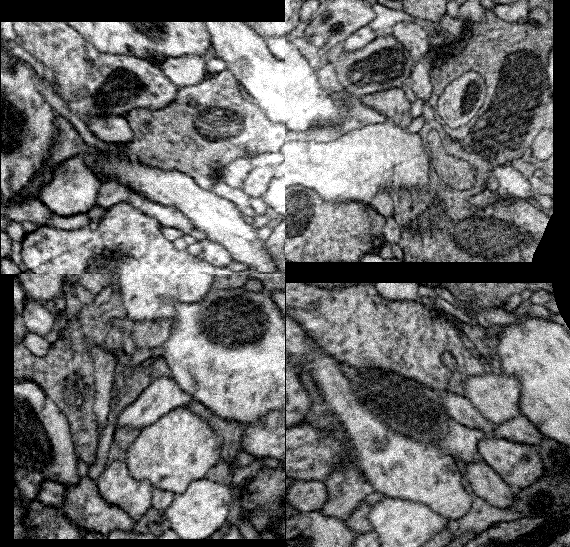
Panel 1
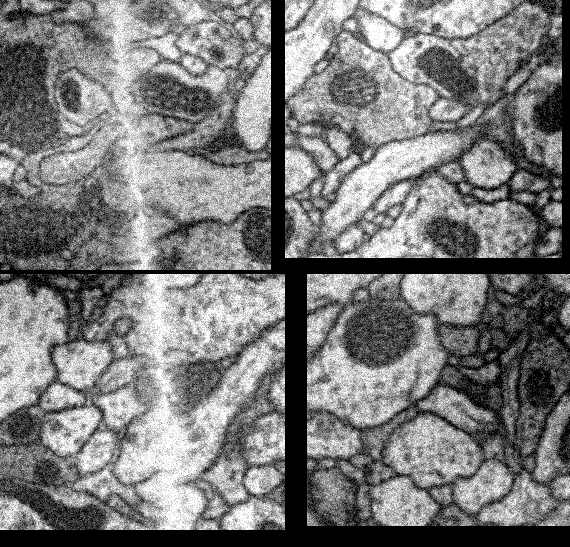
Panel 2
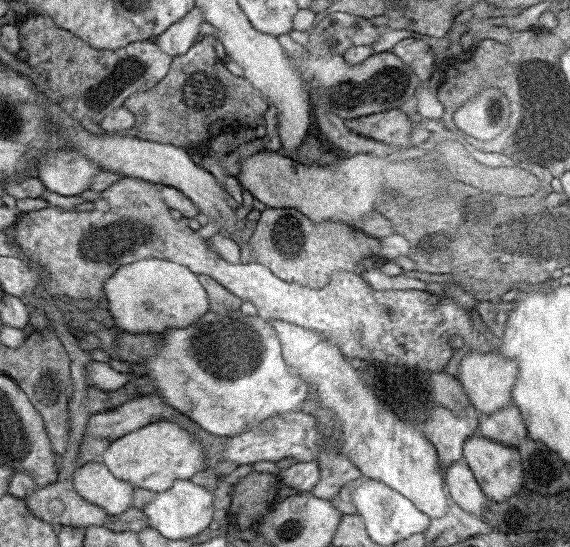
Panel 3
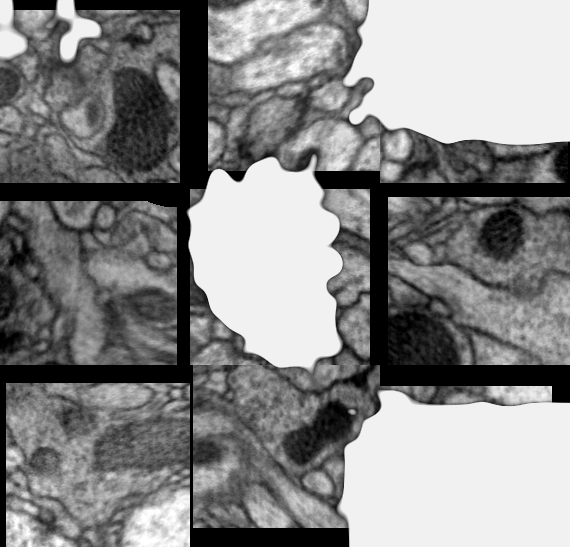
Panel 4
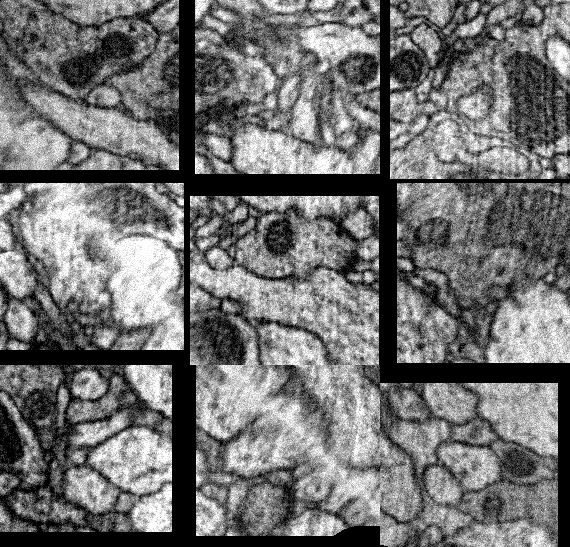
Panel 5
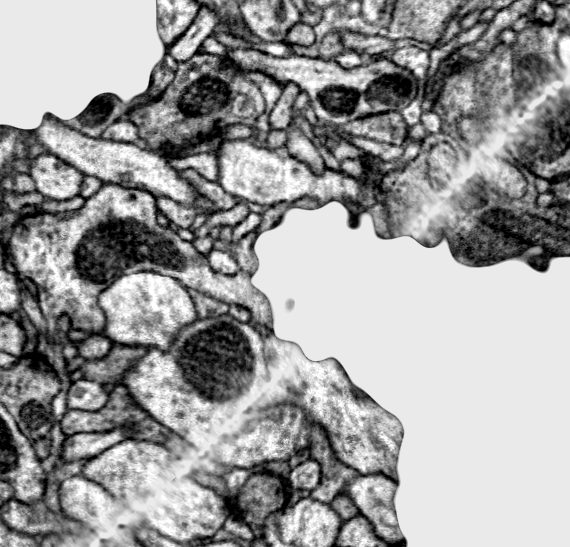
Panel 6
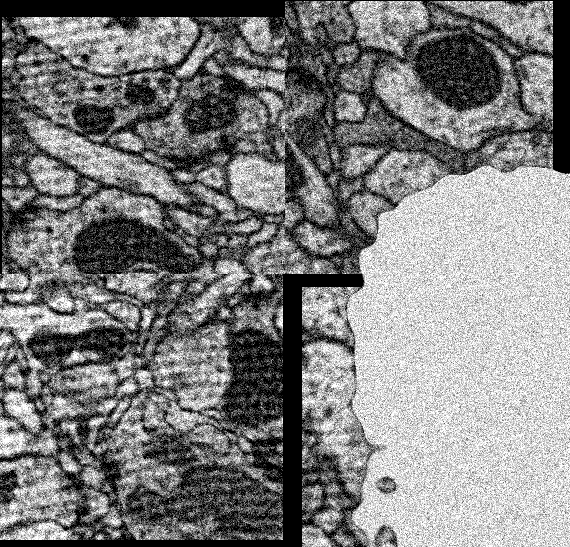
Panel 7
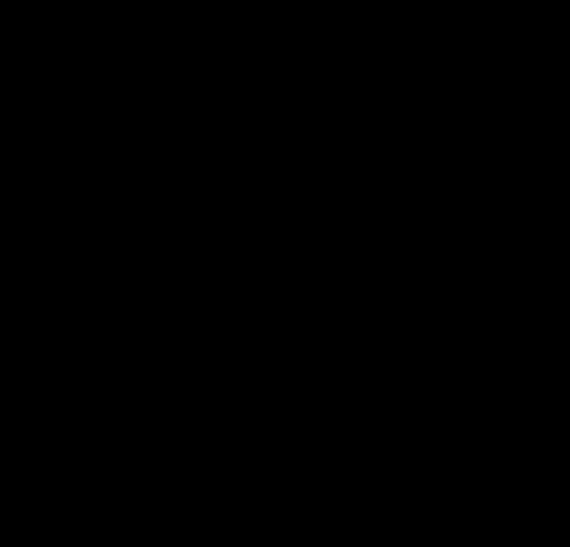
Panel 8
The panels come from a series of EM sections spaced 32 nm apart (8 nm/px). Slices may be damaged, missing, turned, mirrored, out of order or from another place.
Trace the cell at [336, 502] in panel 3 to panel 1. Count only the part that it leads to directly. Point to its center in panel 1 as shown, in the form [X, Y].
[358, 522]

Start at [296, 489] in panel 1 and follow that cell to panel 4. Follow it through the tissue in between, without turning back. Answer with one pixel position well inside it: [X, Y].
[335, 94]

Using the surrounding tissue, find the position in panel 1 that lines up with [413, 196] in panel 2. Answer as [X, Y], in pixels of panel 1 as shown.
[151, 220]

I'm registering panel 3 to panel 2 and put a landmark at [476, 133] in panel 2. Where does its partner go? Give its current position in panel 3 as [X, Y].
[85, 142]

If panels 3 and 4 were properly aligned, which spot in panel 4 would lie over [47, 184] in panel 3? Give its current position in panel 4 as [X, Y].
[253, 518]

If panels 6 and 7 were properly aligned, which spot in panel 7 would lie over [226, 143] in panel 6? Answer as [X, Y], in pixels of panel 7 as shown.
[235, 159]

